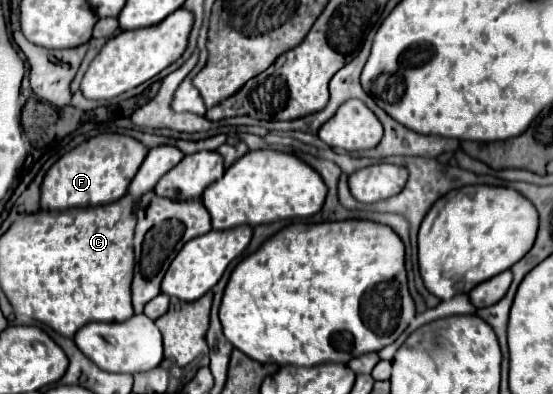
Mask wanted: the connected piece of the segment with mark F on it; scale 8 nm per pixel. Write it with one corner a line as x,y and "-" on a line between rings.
99,134
65,156
61,156
45,174
41,184
41,208
65,210
71,206
97,206
111,204
127,194
127,186
137,174
147,148
123,134

